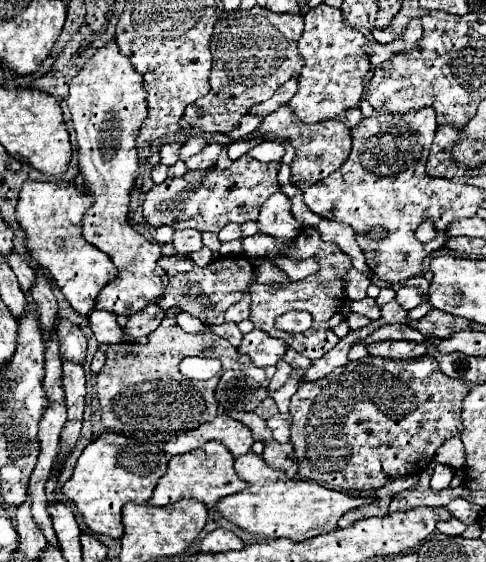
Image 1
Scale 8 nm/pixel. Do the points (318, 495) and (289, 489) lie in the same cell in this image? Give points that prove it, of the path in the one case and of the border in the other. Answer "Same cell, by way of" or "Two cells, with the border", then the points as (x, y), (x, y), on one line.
Same cell, by way of (303, 495)

